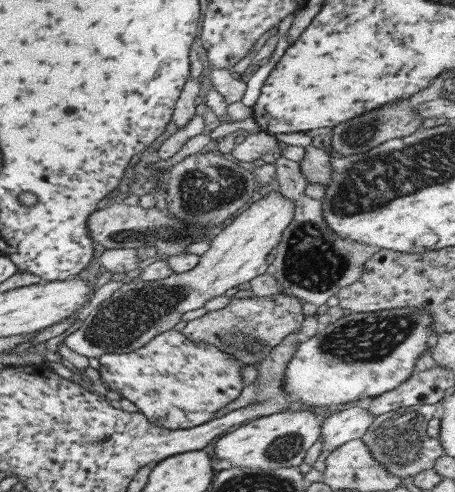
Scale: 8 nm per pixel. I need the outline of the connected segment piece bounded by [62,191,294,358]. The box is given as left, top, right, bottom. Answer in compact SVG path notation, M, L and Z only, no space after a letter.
M270 191L265 196L255 196L245 208L229 219L217 234L207 240L209 248L201 254L195 268L183 273L173 273L162 280L129 282L121 285L107 300L97 304L93 312L85 318L83 326L65 336L62 343L69 350L87 358L97 358L102 354L123 354L141 348L155 335L172 329L181 320L181 314L201 309L206 301L214 297L236 293L239 284L263 275L268 267L265 258L279 243L283 229L293 220L293 211L294 200L284 197L280 192Z

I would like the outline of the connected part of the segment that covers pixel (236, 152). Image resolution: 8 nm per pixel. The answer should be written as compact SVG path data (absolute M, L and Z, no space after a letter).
M259 131L258 133L253 132L242 132L244 141L239 144L234 144L233 149L230 151L231 156L241 162L250 162L261 158L261 154L265 152L274 153L279 152L281 154L285 144L281 143L277 145L276 137L270 135L265 131Z

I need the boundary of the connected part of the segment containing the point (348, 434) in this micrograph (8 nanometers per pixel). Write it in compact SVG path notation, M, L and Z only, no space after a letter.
M354 406L322 419L318 436L321 438L321 450L312 463L312 468L322 472L325 468L325 457L338 446L350 440L361 439L374 418L374 414L366 409Z

